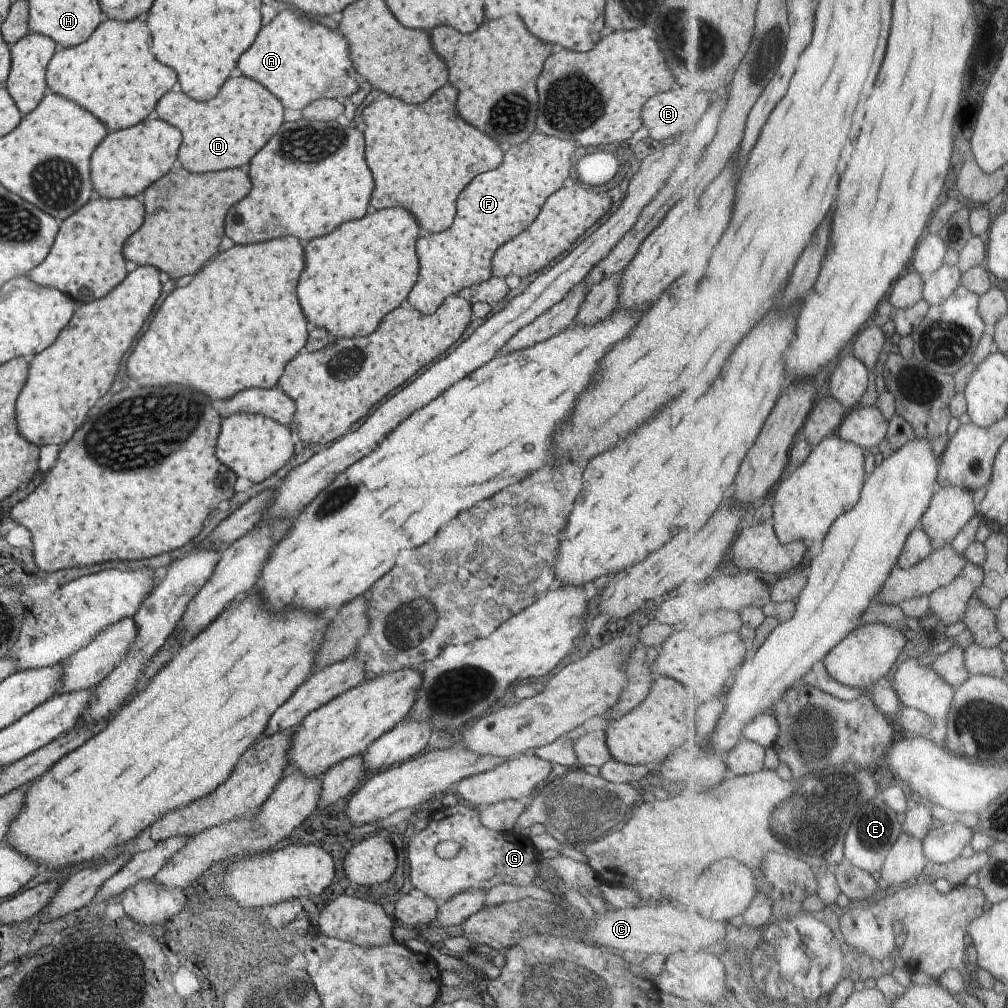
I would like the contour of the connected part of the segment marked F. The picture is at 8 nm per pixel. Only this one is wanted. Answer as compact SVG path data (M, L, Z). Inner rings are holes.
M533 132L525 142L510 146L502 154L497 168L472 178L457 195L456 215L451 226L415 241L418 273L406 296L408 305L430 315L448 296L491 277L493 253L535 220L545 199L559 190L569 176L571 159L577 152L578 146L571 140Z

